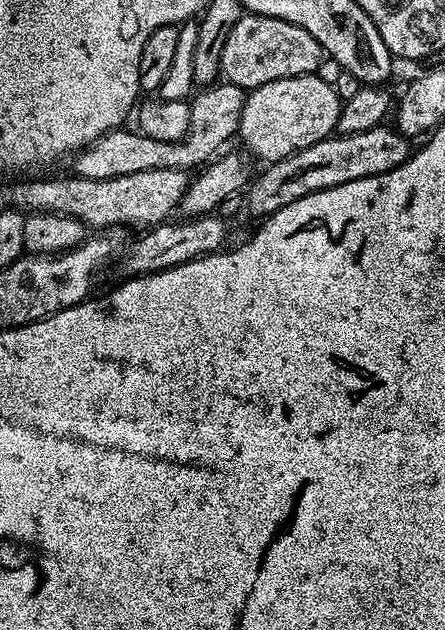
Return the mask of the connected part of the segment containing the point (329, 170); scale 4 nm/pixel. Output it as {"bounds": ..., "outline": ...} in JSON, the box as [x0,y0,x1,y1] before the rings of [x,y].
{"bounds":[242,125,412,221],"outline":[[[380,125],[365,133],[352,135],[332,134],[330,139],[317,141],[289,157],[264,166],[264,171],[260,175],[258,172],[247,184],[242,196],[243,207],[255,221],[259,221],[309,193],[317,193],[346,183],[362,183],[365,177],[389,173],[411,158],[411,143],[412,140],[408,136],[402,135],[391,125]]]}

